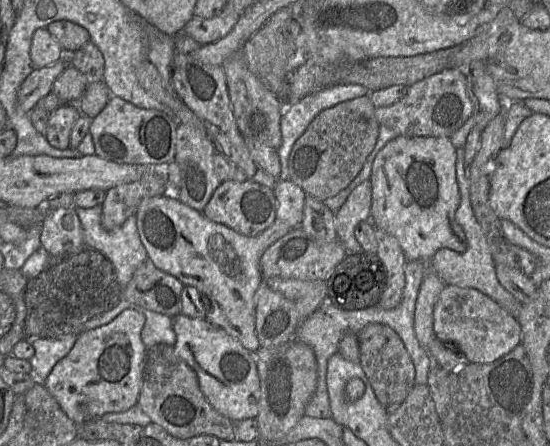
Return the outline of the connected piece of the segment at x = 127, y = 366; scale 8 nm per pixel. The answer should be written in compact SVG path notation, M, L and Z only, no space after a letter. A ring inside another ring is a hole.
M125 310L107 325L79 334L70 352L52 368L44 386L76 425L92 423L107 413L125 412L137 404L147 353L141 339L144 324L143 314Z

